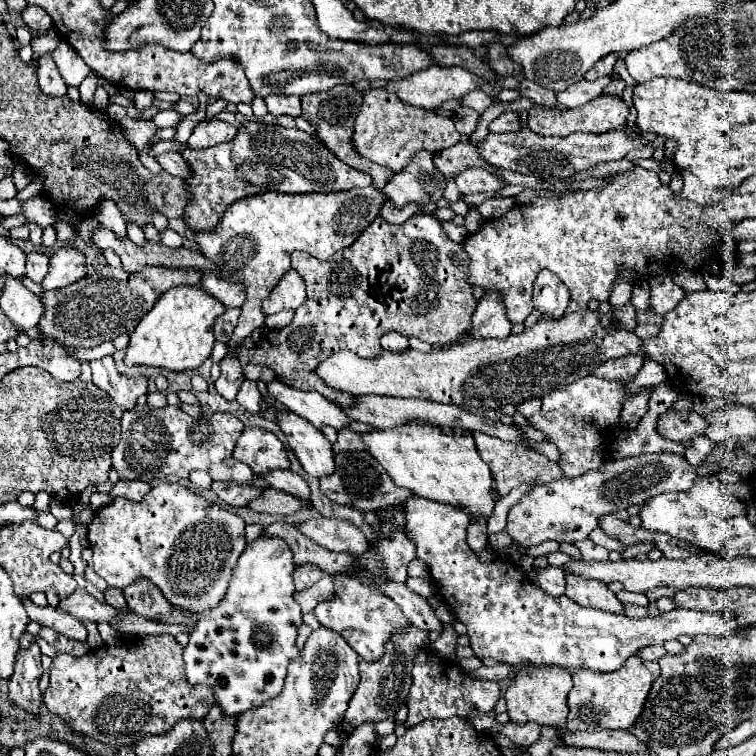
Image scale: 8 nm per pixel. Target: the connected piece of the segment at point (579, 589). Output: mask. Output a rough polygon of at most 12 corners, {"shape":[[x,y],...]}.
{"shape":[[566,575],[566,595],[580,607],[624,615],[606,583]]}

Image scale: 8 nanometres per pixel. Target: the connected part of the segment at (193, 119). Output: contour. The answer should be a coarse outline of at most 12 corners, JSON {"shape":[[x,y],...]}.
{"shape":[[198,93],[200,106],[194,116],[185,116],[174,141],[187,144],[193,128],[206,119],[207,96]]}

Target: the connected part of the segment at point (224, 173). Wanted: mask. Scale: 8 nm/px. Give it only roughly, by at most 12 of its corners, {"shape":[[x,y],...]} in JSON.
{"shape":[[260,121],[182,157],[184,221],[212,229],[258,191],[372,185],[308,133]]}

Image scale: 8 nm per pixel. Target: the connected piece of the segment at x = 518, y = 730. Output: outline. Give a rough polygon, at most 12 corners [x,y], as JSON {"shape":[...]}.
{"shape":[[502,725],[500,733],[530,747],[540,739],[540,725]]}

